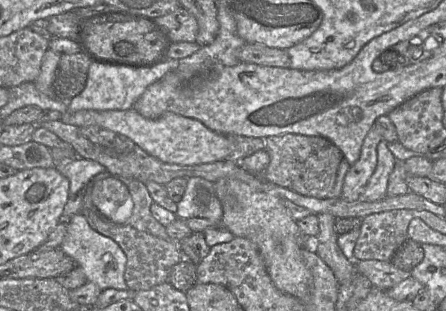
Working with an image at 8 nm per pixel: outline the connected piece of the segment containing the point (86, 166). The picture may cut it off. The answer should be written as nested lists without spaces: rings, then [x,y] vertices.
[[[78,156],[65,163],[59,163],[56,167],[61,174],[69,179],[71,195],[84,191],[84,188],[96,175],[106,170],[102,164],[95,160]]]

